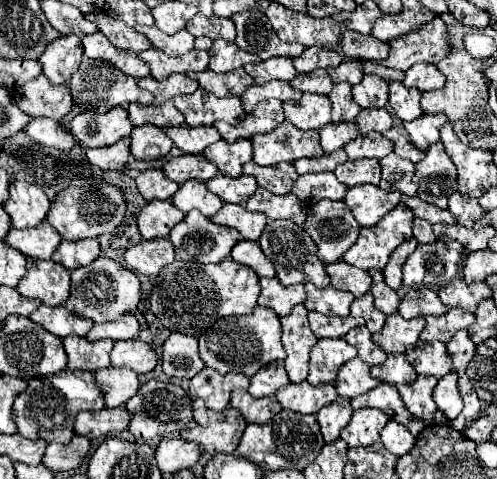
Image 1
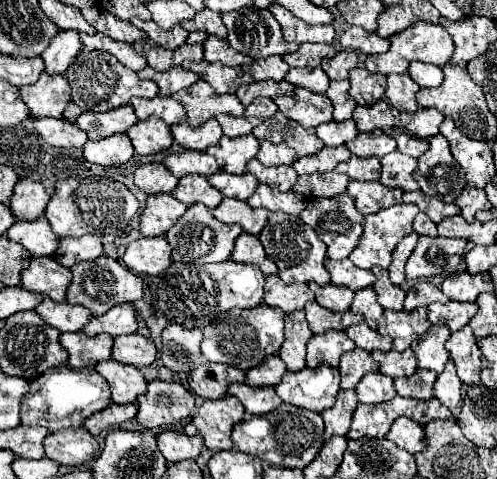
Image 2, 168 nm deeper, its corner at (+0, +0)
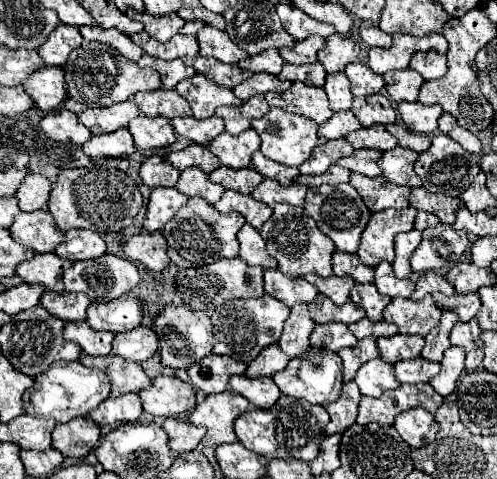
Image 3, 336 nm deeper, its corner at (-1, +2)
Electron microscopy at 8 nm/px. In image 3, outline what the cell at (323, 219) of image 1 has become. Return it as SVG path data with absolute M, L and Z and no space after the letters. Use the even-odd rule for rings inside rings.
M336 184L336 186L318 186L318 188L308 188L306 194L306 212L316 220L318 228L322 234L330 236L336 244L336 250L342 252L356 252L360 244L360 234L366 228L370 220L370 210L362 202L360 194L352 184Z

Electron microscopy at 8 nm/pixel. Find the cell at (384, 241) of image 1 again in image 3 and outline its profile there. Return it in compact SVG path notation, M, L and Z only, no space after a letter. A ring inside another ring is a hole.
M416 208L398 210L382 210L370 216L368 226L362 232L358 256L368 266L378 266L382 260L394 260L394 238L400 232L408 232L414 228Z

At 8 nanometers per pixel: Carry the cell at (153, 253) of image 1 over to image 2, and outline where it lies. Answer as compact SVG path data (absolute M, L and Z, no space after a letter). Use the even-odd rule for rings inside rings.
M163 236L139 238L127 246L123 262L133 272L155 276L171 264L171 246Z

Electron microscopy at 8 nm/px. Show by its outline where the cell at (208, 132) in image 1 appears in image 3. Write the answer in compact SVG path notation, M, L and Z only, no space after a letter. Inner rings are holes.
M178 116L172 118L172 126L180 136L202 146L208 146L218 134L224 132L224 120L220 116L212 116L206 120L196 120L194 116Z

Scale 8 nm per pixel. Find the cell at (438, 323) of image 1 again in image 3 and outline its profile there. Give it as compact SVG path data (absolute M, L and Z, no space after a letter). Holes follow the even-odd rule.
M440 292L434 294L434 300L440 308L446 308L446 310L454 310L462 322L474 318L480 310L480 296L474 292L474 294L454 294L454 296L444 296Z

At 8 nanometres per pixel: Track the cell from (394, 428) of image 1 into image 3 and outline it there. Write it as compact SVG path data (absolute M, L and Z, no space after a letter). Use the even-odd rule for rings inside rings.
M412 408L402 412L394 420L394 428L398 430L398 434L406 444L410 444L412 448L422 448L434 442L434 436L440 426L434 420L434 416L424 408Z

